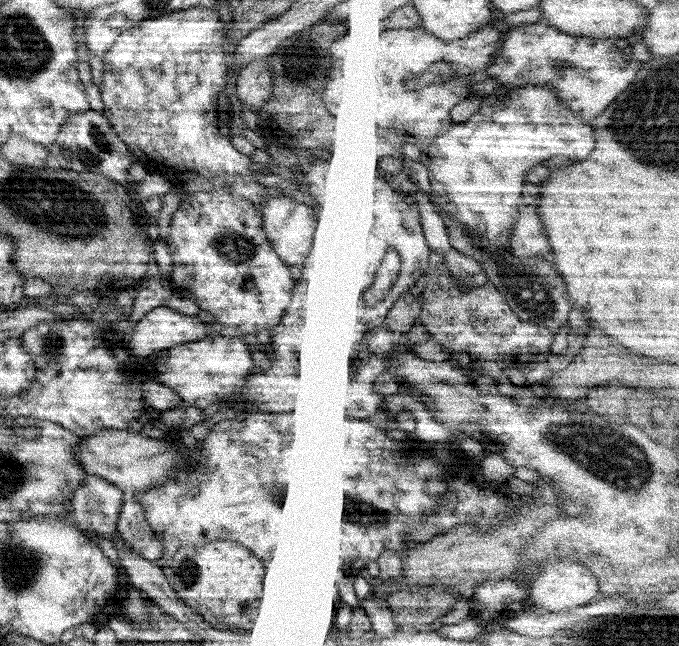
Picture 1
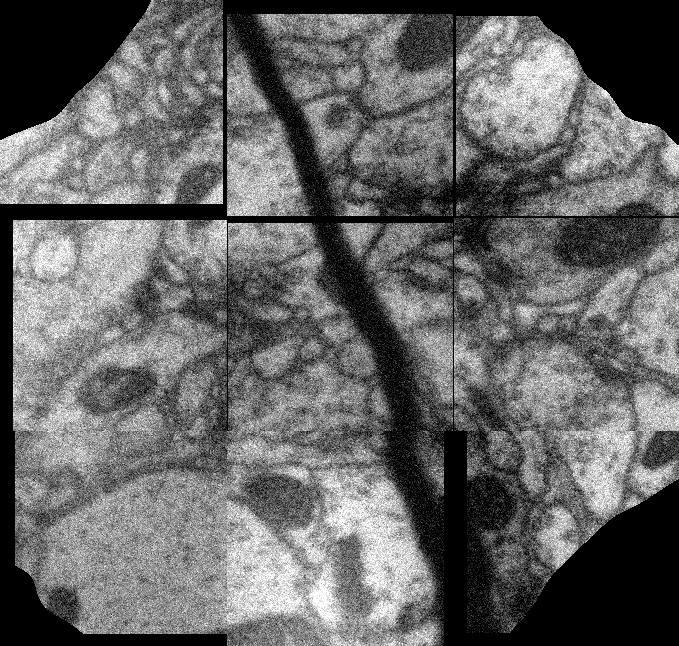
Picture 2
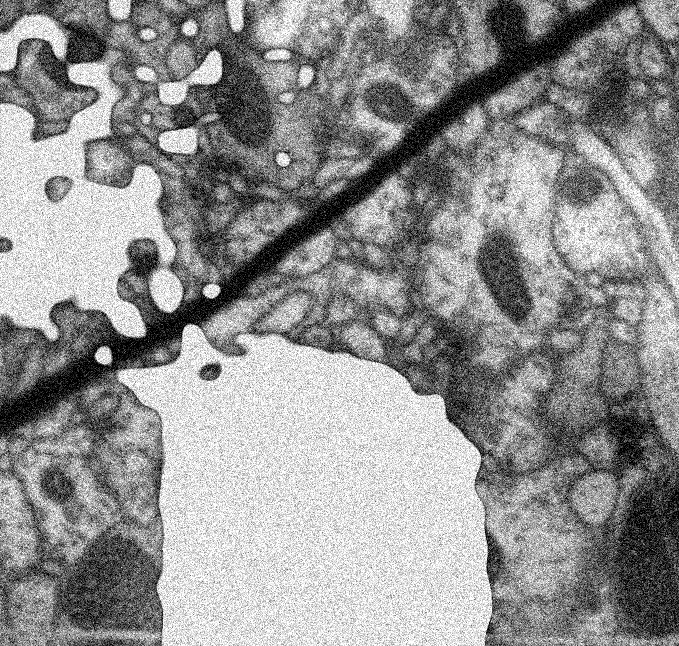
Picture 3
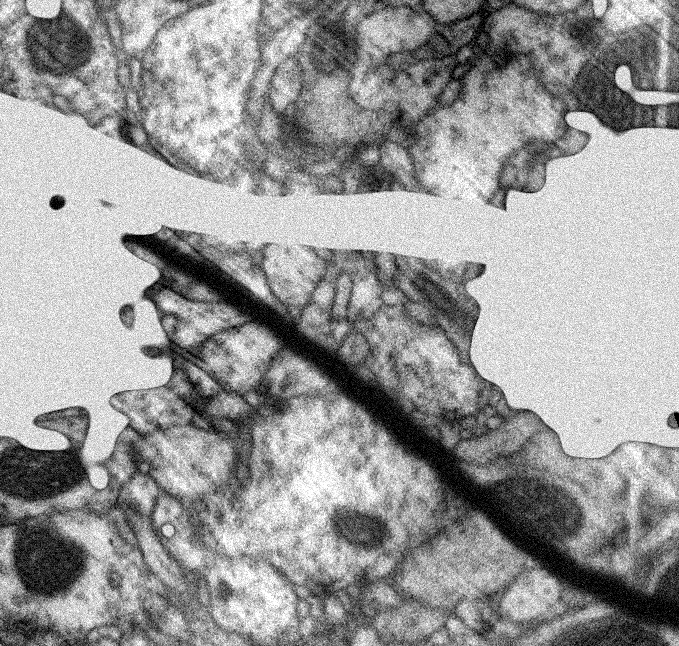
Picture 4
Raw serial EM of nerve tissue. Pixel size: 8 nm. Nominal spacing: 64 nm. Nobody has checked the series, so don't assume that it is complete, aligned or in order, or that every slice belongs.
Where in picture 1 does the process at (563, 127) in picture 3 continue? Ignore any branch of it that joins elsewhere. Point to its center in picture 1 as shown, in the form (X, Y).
(132, 530)

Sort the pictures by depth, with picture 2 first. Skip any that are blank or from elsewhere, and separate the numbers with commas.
2, 4, 1, 3

